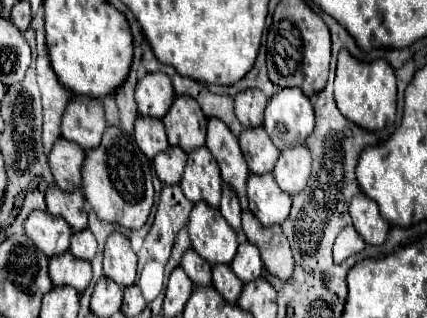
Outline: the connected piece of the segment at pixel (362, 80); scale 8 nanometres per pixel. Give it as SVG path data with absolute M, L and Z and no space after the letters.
M341 49L337 55L337 75L335 75L335 103L339 111L367 131L379 131L385 125L395 121L395 71L385 59L373 63L359 63L349 55L347 49Z

